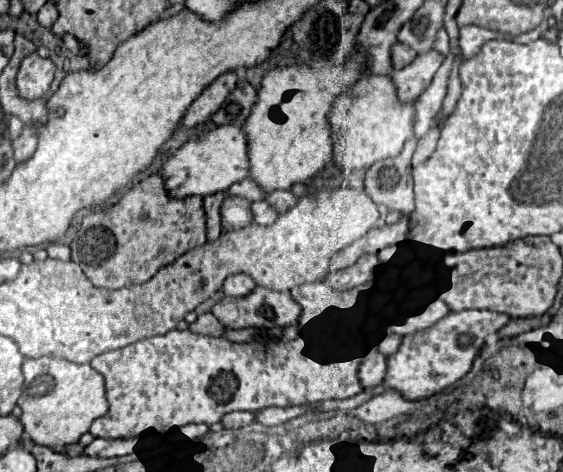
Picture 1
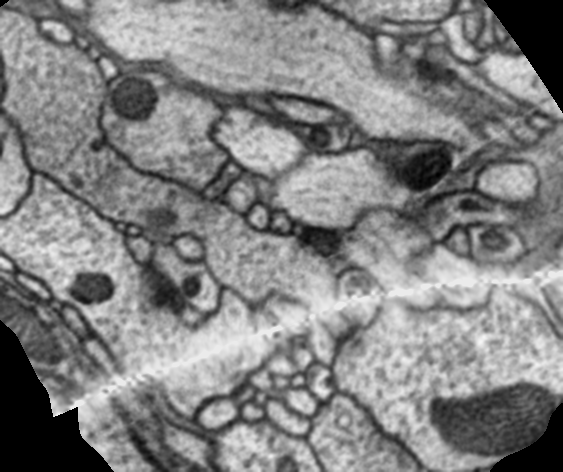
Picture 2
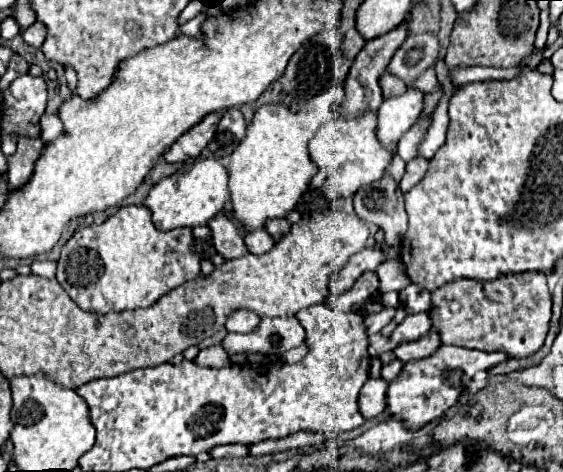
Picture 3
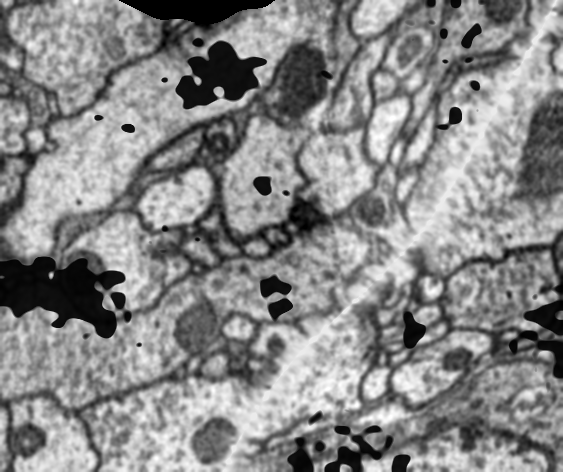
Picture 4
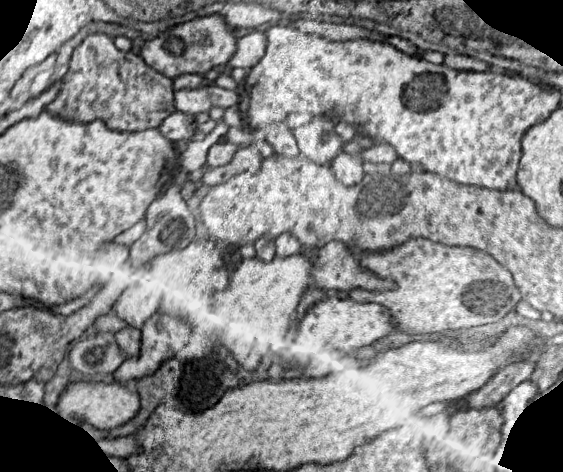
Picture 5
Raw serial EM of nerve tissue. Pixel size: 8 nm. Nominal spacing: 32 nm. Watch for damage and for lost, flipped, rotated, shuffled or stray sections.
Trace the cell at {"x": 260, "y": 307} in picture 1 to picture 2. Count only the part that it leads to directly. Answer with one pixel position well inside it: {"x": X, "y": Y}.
{"x": 193, "y": 283}

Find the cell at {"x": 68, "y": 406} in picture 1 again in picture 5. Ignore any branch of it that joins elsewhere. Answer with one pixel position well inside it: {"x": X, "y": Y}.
{"x": 558, "y": 167}

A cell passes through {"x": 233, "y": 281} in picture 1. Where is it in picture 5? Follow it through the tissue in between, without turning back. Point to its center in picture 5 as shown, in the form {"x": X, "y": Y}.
{"x": 348, "y": 169}

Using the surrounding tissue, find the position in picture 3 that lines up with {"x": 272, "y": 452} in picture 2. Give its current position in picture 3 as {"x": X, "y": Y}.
{"x": 432, "y": 378}

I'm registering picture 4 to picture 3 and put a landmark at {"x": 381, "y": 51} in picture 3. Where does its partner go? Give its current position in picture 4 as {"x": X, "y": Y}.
{"x": 375, "y": 51}

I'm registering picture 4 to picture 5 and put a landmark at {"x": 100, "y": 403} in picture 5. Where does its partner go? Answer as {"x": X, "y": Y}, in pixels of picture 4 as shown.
{"x": 388, "y": 9}

